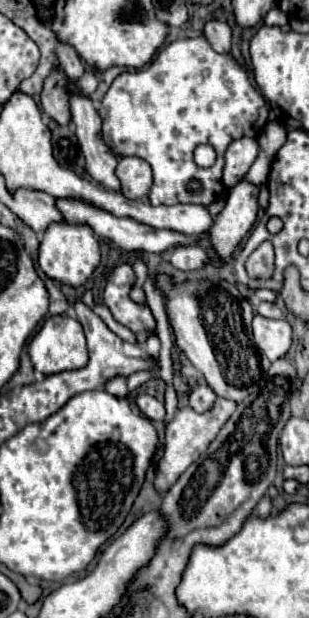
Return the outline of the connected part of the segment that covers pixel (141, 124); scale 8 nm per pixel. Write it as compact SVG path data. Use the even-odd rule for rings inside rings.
M205 36L177 40L165 46L157 58L153 58L145 68L137 72L119 74L107 94L101 100L99 116L103 120L105 144L115 156L137 156L149 162L153 170L153 188L149 202L153 206L161 204L213 204L225 190L221 182L223 154L227 146L243 136L257 138L267 124L267 108L263 96L253 88L245 68L241 68L231 56L217 54ZM199 144L209 144L217 152L217 162L211 168L199 168L193 162L193 150ZM197 180L201 184L199 192L189 190L189 182Z

